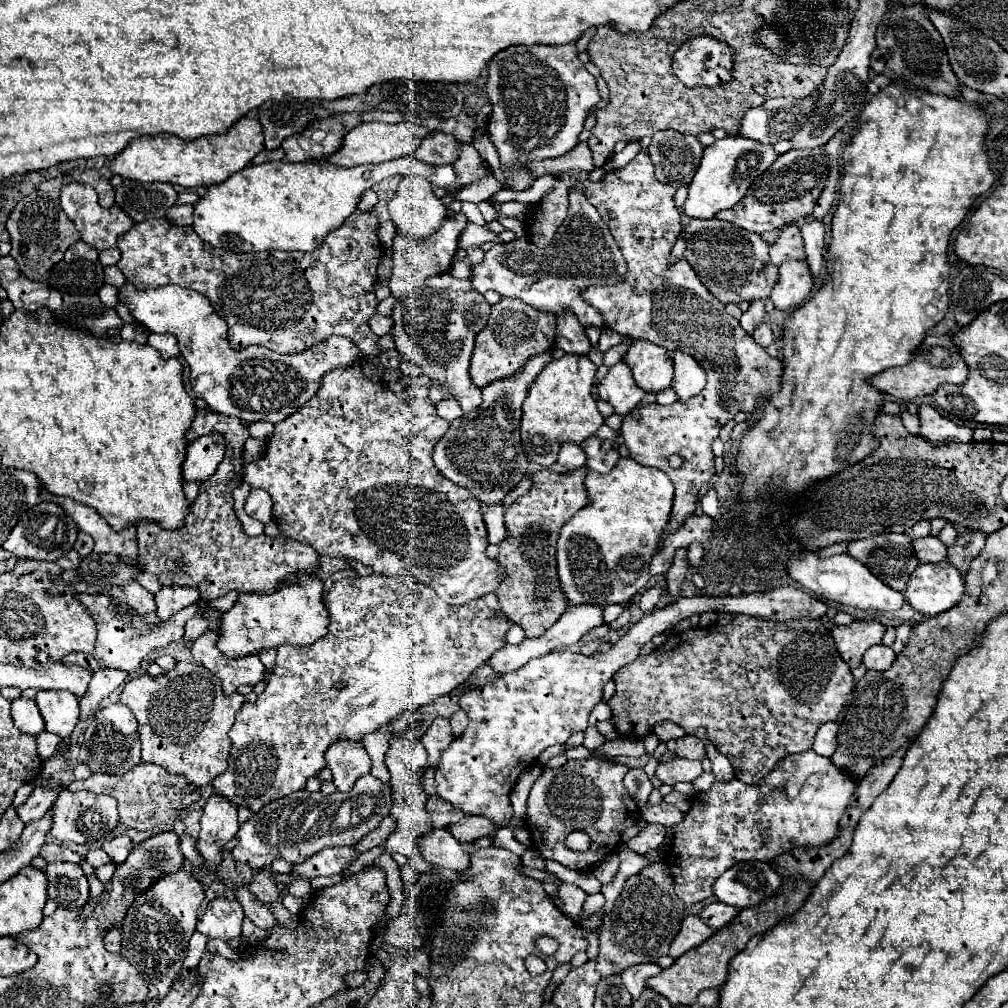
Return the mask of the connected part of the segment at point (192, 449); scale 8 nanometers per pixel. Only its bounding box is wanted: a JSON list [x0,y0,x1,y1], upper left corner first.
[183,434,225,482]

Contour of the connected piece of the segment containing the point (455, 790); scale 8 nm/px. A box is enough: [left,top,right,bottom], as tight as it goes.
[435,588,827,828]

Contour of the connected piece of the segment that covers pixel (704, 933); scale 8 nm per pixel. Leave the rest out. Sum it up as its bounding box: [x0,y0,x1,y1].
[669,914,715,958]

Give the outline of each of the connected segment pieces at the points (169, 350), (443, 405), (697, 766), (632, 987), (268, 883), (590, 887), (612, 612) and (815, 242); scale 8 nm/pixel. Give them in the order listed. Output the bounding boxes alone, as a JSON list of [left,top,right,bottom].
[[147,334,179,360],[437,398,463,422],[657,758,701,784],[621,962,661,1000],[249,870,281,908],[546,861,601,895],[603,604,625,624],[801,218,825,276]]

